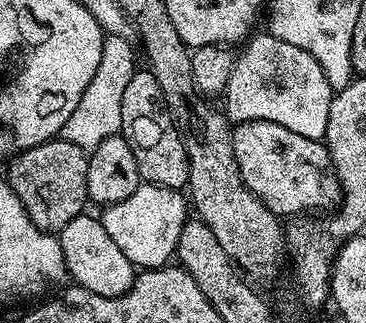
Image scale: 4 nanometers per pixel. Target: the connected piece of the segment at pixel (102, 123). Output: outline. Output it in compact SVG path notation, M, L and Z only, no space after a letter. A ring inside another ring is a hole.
M106 35L102 39L100 51L100 67L96 67L96 75L92 75L92 83L80 95L80 103L76 103L76 111L68 115L68 123L64 123L60 137L68 143L76 143L76 147L84 150L95 149L104 139L119 136L122 127L122 104L124 90L128 88L128 79L136 72L134 65L134 49L131 40L120 35Z

